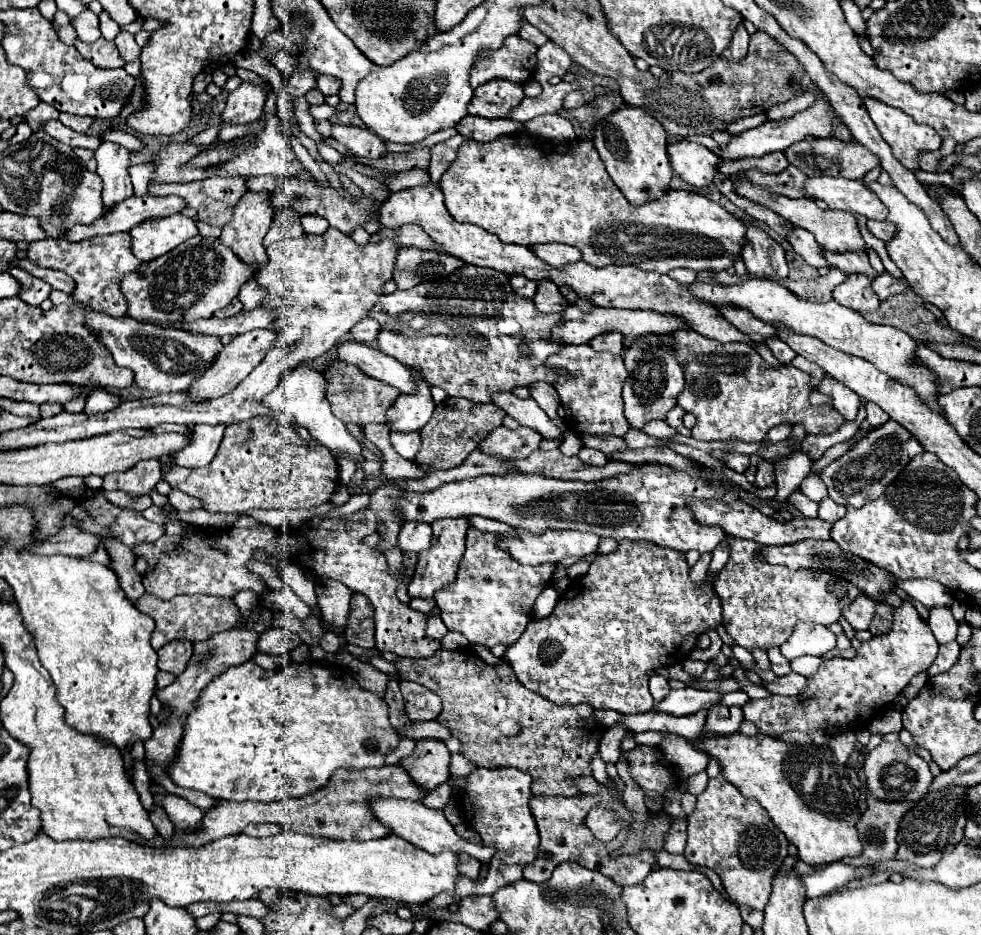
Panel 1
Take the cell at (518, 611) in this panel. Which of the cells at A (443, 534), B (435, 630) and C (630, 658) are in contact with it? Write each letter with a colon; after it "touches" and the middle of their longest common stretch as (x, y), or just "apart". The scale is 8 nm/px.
A: touches (458, 565)
B: touches (443, 622)
C: touches (522, 633)

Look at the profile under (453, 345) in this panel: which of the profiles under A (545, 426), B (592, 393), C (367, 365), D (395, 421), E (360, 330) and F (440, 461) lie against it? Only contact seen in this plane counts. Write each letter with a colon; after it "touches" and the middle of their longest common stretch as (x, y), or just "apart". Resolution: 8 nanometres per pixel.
A: touches (499, 391)
B: touches (549, 357)
C: touches (395, 358)
D: touches (421, 376)
E: touches (375, 322)
F: touches (469, 399)

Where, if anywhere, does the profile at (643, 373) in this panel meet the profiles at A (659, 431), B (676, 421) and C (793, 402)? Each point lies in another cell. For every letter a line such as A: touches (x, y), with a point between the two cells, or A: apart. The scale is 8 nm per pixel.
A: touches (652, 420)
B: touches (668, 411)
C: touches (679, 364)

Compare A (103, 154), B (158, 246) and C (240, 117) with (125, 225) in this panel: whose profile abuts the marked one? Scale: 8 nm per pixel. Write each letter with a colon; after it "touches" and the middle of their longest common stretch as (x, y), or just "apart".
A: touches (119, 203)
B: touches (154, 218)
C: apart

